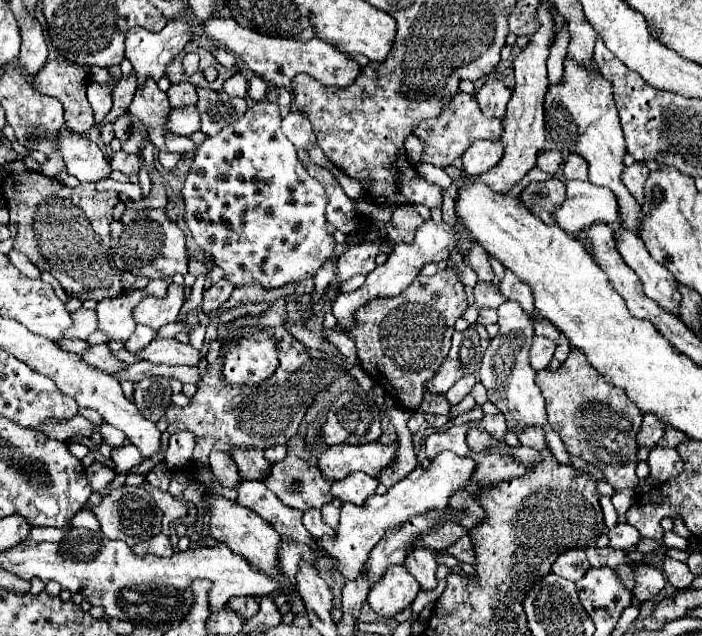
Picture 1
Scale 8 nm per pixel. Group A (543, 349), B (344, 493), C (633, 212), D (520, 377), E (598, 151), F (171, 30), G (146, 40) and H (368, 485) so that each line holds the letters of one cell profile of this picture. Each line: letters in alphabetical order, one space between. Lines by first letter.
A
B H
C E
D
F G

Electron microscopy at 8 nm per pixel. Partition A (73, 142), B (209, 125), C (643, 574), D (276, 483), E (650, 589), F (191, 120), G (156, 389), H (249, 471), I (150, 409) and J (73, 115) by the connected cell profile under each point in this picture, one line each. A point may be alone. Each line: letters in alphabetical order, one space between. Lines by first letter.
A
B
C E
D
F
G I
H
J

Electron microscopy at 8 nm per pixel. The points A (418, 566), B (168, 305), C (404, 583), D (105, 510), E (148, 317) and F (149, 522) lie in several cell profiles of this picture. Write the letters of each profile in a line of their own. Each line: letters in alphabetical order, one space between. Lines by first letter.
A
B E
C
D F

